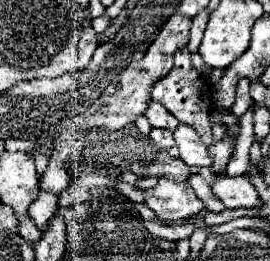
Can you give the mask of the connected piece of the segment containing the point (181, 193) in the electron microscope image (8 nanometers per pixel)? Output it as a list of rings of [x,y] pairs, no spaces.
[[[158,178],[158,184],[144,194],[144,204],[164,226],[186,220],[204,208],[188,182],[176,184],[168,178]]]

